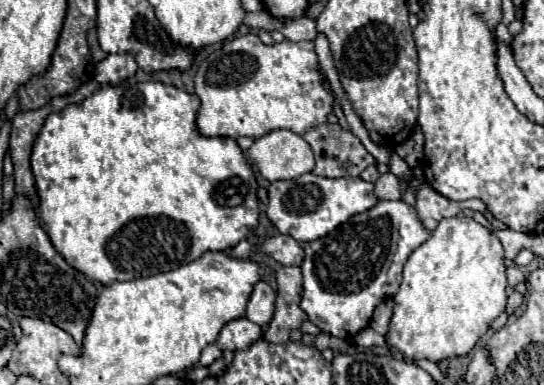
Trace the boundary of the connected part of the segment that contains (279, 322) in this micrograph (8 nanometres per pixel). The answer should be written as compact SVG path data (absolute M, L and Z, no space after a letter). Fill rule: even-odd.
M282 267L276 273L278 279L278 299L274 317L264 333L264 339L270 343L286 343L294 329L308 319L300 309L300 293L302 293L302 273L298 267Z

